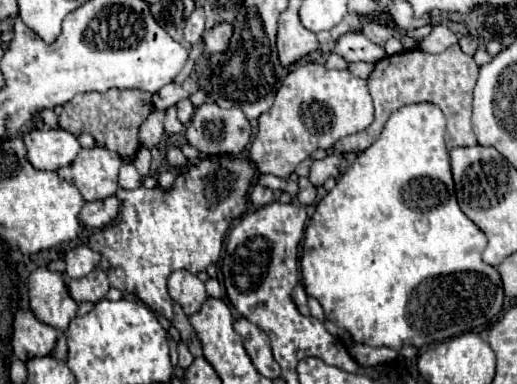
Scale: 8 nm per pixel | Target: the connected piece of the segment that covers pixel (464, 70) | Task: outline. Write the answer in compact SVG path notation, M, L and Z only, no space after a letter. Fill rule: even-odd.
M459 45L449 47L447 51L439 55L431 55L425 51L401 51L391 57L383 57L379 63L375 63L373 73L369 75L369 91L375 101L375 121L369 129L349 135L343 139L337 147L343 153L363 153L371 143L377 141L383 125L387 123L387 117L395 113L395 109L401 109L403 105L413 103L433 103L437 105L443 115L447 117L447 133L445 143L447 149L455 147L471 147L477 143L475 133L471 129L471 103L473 103L473 87L477 81L479 67L471 55L465 55Z

